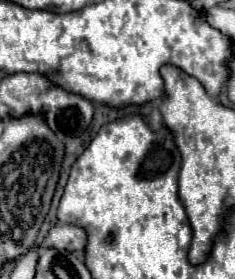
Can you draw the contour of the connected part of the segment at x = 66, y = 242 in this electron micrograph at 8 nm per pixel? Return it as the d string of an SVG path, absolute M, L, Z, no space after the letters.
M55 225L45 239L41 241L41 247L45 249L67 249L67 251L83 251L87 243L87 235L77 225Z

